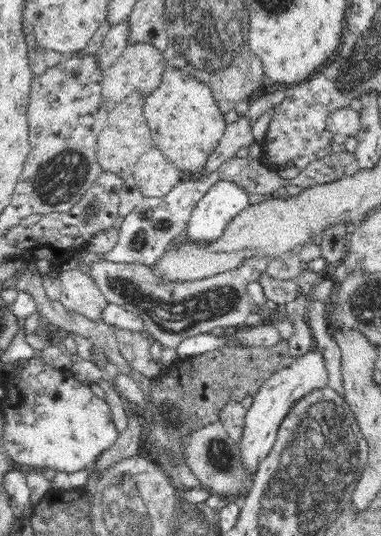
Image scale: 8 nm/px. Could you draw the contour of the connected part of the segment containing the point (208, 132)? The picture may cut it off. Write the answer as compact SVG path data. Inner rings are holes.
M179 63L163 70L162 84L146 98L144 116L154 136L154 144L172 165L186 173L186 177L198 174L204 168L226 128L213 89L204 83L201 75L182 69Z

